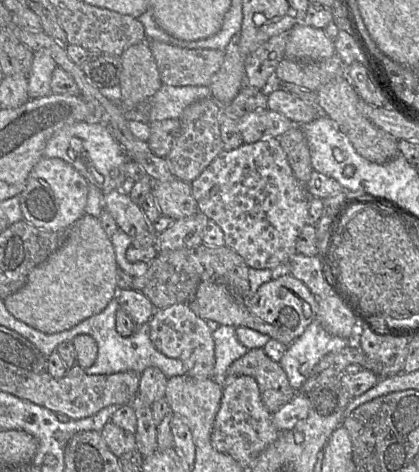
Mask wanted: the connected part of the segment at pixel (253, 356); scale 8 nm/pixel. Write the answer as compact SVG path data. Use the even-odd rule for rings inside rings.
M262 348L248 350L230 365L226 375L253 377L258 384L262 402L271 413L290 402L297 393L279 362L269 358Z

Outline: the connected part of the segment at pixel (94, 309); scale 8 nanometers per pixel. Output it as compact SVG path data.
M84 214L69 229L65 243L44 263L28 275L25 285L4 300L7 311L19 321L45 334L69 330L85 319L103 311L117 295L117 262L115 251L99 218Z

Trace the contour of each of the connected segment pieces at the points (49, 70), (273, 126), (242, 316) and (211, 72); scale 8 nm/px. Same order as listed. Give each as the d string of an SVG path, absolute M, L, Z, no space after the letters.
M38 50L33 54L31 70L28 74L28 96L36 99L51 94L51 77L57 68L55 60L47 50Z
M269 109L245 114L237 119L237 125L244 144L252 144L266 138L278 138L295 126L283 114Z
M209 281L201 282L194 300L188 303L189 308L204 320L212 320L220 325L248 327L271 339L288 346L294 340L283 335L276 327L253 315L245 300L236 300L229 290L220 284Z
M146 40L156 61L162 84L174 87L208 86L221 68L224 51L187 49Z

